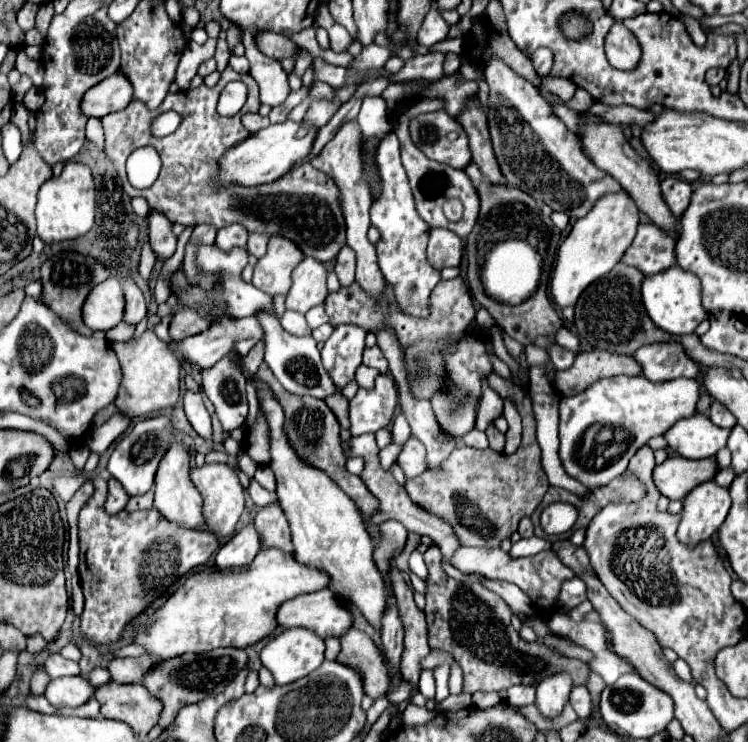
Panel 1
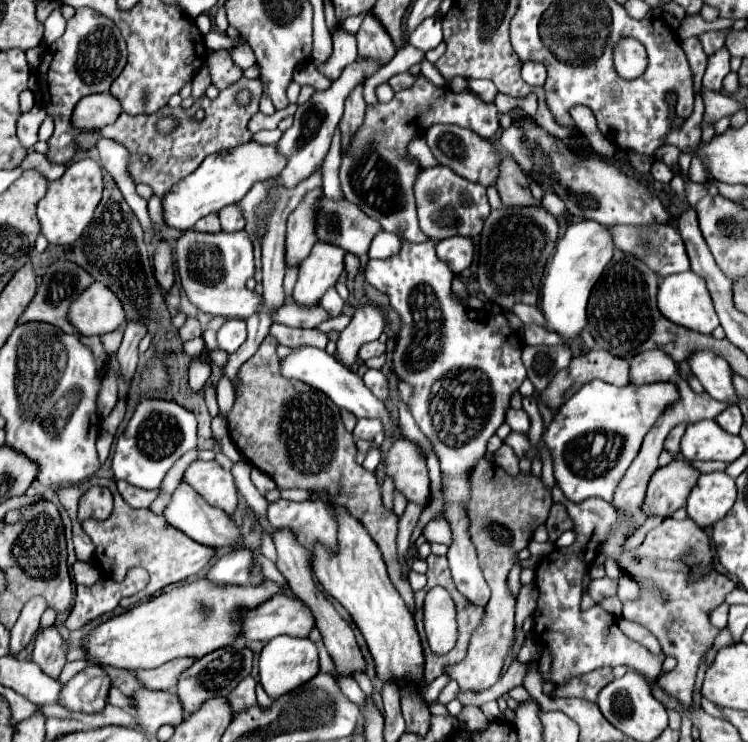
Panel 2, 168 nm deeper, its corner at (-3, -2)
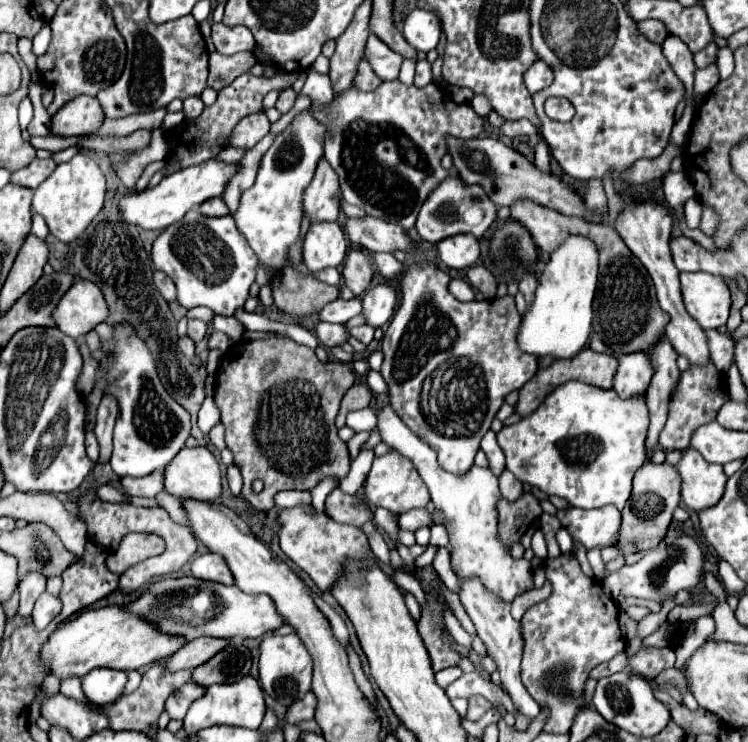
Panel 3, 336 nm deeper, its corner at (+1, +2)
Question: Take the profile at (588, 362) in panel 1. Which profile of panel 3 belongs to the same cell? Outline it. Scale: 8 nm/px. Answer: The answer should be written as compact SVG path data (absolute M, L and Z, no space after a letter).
M584 349L580 351L580 355L576 355L576 359L556 359L548 369L538 371L522 389L520 389L520 399L516 403L516 411L526 417L532 415L536 411L536 407L540 407L540 403L548 397L548 393L552 393L556 387L564 385L566 381L582 381L582 383L590 383L602 389L612 389L614 385L614 375L616 375L616 367L618 367L618 359L608 355L608 353L596 353L592 349Z

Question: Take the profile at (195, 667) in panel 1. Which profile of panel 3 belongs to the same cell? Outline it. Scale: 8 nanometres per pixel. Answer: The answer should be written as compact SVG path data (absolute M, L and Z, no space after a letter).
M228 645L218 651L210 661L192 671L192 681L200 687L214 683L234 683L248 675L252 665L250 651L244 645Z

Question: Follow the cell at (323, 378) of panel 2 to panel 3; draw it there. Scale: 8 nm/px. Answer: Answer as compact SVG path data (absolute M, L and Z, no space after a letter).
M392 405L376 409L378 431L382 435L382 443L390 445L404 457L408 457L418 469L422 481L426 483L432 503L436 509L444 513L448 535L450 535L450 559L452 567L462 577L480 577L480 581L494 591L504 601L512 601L516 595L532 589L532 565L526 559L512 559L510 551L496 537L496 501L500 499L498 477L490 469L472 467L464 477L456 477L440 469L436 461L436 451L432 451L416 433L408 431L408 425L392 411Z

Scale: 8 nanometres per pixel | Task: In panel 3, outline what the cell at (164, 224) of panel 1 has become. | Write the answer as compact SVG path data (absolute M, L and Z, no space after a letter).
M162 271L154 273L154 285L156 289L162 293L162 297L170 303L176 299L176 285L172 283L172 279L168 279L168 275L164 275Z

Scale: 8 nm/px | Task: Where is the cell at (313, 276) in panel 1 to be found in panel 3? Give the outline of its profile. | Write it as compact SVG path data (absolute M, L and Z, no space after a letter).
M312 223L304 239L302 263L310 273L340 267L346 257L346 237L340 223Z

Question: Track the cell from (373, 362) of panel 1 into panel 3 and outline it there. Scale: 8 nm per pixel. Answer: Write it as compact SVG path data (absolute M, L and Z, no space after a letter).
M362 325L362 327L354 327L354 329L350 329L350 335L356 337L360 343L370 345L370 341L374 339L374 329L368 327L368 325Z

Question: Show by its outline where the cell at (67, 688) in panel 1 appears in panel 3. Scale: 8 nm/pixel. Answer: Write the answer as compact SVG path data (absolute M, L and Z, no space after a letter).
M92 669L82 679L82 691L88 703L96 707L108 707L116 701L116 697L122 693L126 685L128 673L116 671L116 669Z

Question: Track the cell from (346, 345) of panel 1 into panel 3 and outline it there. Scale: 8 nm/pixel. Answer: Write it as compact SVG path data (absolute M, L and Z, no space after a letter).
M380 283L362 295L362 315L366 319L366 325L374 329L384 327L390 321L394 307L396 291L390 283Z

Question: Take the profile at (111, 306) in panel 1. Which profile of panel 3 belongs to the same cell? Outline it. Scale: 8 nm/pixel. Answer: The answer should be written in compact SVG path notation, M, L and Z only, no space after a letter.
M76 279L60 299L52 317L62 333L78 339L108 319L108 305L104 303L104 295L96 283Z

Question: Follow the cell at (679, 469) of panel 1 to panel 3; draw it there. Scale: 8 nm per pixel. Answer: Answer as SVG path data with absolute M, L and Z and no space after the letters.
M644 463L640 471L634 475L634 489L630 501L622 511L622 525L620 525L620 539L618 547L622 547L624 555L632 555L636 551L646 551L658 545L672 523L672 513L680 505L680 475L674 465L670 463Z

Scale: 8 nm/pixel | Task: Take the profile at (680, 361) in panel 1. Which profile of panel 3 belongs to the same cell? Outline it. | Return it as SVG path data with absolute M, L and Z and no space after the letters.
M630 353L620 357L614 389L620 397L632 397L638 393L646 393L650 381L652 381L652 361L648 359L648 353Z

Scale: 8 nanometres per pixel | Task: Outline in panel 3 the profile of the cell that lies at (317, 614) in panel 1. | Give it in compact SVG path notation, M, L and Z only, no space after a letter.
M164 577L148 583L148 589L126 607L136 615L156 623L162 631L184 635L188 641L196 637L252 639L272 633L284 623L268 595L248 595L236 585L202 581L196 577Z

